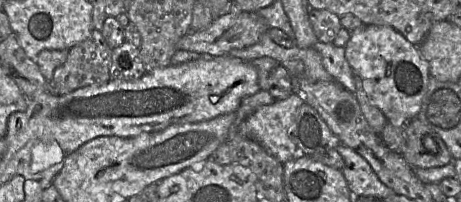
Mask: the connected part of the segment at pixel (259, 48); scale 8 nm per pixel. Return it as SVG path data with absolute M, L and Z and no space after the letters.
M265 32L256 44L243 49L231 50L227 56L247 62L260 57L270 57L279 63L284 63L290 60L301 60L301 51L295 45L295 42L290 48L284 48L276 44Z

